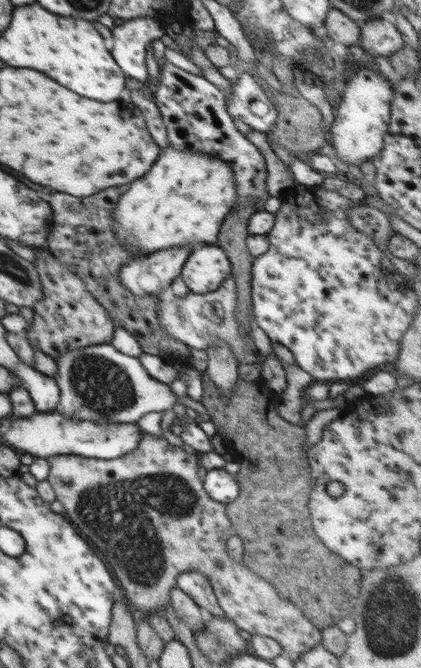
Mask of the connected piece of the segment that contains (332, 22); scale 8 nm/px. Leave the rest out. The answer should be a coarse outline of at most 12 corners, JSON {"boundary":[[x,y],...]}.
{"boundary":[[331,8],[322,30],[347,48],[360,43],[361,24]]}

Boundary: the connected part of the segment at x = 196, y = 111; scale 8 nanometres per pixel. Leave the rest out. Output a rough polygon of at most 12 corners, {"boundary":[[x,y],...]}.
{"boundary":[[160,67],[153,99],[169,145],[232,167],[236,200],[266,193],[267,162],[225,94]]}

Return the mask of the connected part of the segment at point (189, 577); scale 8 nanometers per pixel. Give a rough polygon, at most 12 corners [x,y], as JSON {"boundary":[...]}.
{"boundary":[[200,572],[178,575],[177,587],[206,615],[225,618],[211,582]]}

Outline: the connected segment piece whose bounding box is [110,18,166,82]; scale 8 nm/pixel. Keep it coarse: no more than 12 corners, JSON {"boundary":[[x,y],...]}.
{"boundary":[[152,18],[115,26],[112,56],[127,77],[146,82],[146,45],[166,33]]}

